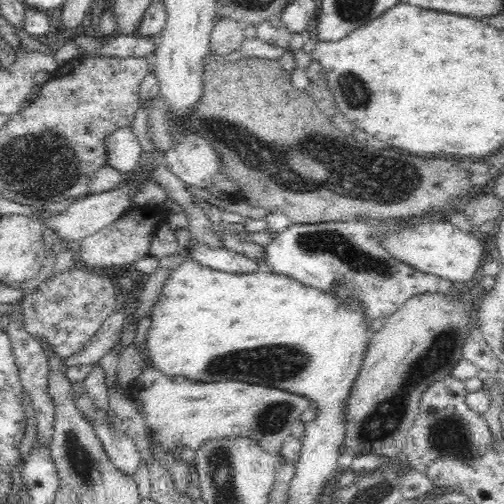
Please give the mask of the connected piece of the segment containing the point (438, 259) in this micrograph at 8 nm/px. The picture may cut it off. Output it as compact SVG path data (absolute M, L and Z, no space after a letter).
M448 219L420 223L401 228L397 231L388 231L381 236L381 244L388 255L400 263L415 268L424 274L432 274L441 279L458 282L460 284L470 281L480 272L484 256L485 237L474 237L470 232L463 231L450 223Z

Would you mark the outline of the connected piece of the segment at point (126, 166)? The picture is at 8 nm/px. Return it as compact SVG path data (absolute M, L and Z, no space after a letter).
M130 127L118 128L106 138L107 164L125 177L130 177L138 169L143 150Z

